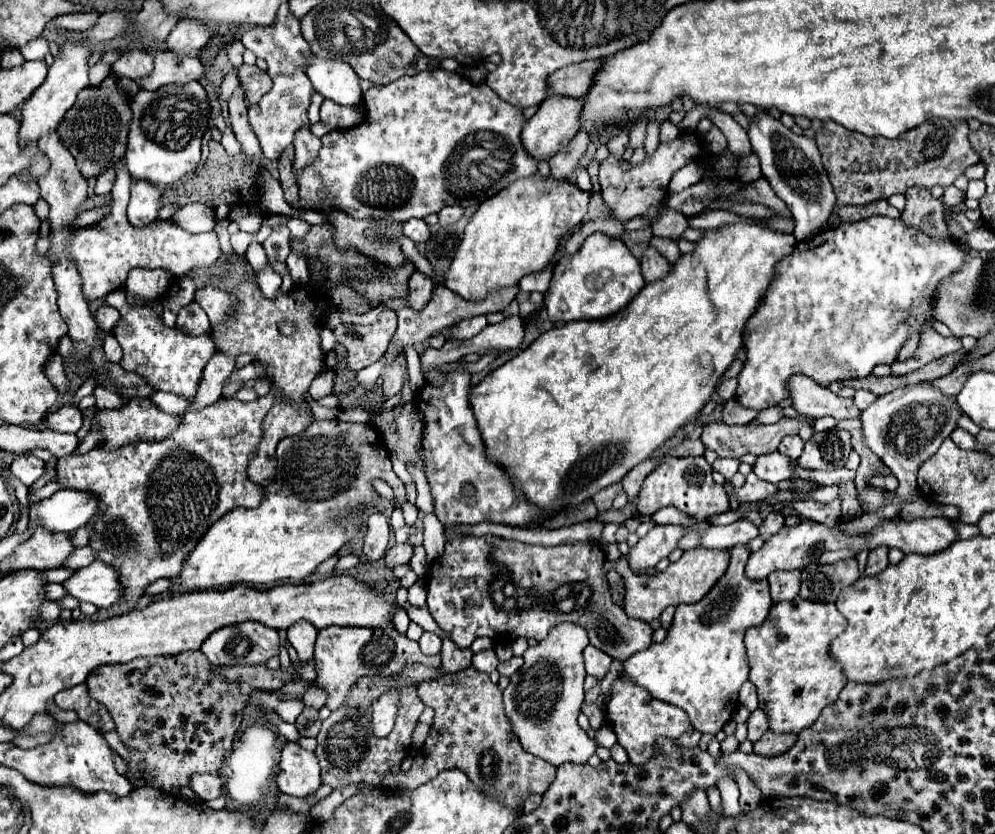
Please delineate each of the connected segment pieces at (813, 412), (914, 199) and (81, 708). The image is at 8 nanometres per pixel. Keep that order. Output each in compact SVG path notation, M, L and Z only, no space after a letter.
M793 377L791 379L791 401L793 407L815 419L819 417L835 417L841 419L859 419L861 411L855 407L853 399L843 399L821 385L815 385L809 377Z
M911 187L905 193L907 205L901 221L911 227L919 227L933 237L949 237L945 223L945 205L935 199L927 187Z
M85 683L57 693L55 703L61 709L73 709L79 715L79 719L83 719L85 723L91 723L93 729L97 729L101 733L115 729L109 711L105 709L105 705L101 705L89 697Z

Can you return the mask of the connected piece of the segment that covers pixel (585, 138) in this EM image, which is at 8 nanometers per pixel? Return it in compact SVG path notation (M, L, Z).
M581 129L569 145L565 145L559 153L555 153L551 159L549 159L549 165L551 165L551 177L555 179L569 179L585 151L589 143L589 135Z

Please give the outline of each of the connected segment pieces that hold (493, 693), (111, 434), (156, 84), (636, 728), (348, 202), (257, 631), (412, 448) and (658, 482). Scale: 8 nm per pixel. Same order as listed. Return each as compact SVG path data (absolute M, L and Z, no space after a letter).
M469 667L457 673L447 673L419 685L419 697L435 709L435 719L429 737L417 753L413 767L407 773L385 773L381 783L391 789L417 789L445 769L459 767L485 793L497 795L511 807L521 807L529 793L545 793L555 779L557 769L547 761L523 751L515 737L509 719L503 711L503 691L491 683L487 673Z
M133 397L129 399L121 409L111 409L111 411L97 411L95 417L93 417L93 425L99 425L103 427L101 433L103 433L103 439L101 439L101 445L99 447L119 447L119 445L125 445L129 441L137 441L137 439L143 439L143 441L161 441L165 437L169 437L169 433L173 433L179 425L181 425L181 417L173 417L169 413L163 413L151 399L143 399L143 397Z
M159 51L155 55L155 69L151 75L141 77L137 81L139 89L155 91L163 85L171 83L189 83L189 81L199 81L205 73L203 63L199 57L189 57L189 55L179 55L173 51Z
M617 677L611 683L611 699L607 703L607 721L613 727L619 745L629 753L629 761L635 765L643 765L653 755L653 741L659 737L681 737L689 727L689 717L683 709L667 705L647 693L647 689L639 687L635 681L627 677Z
M433 69L433 71L423 71L417 75L407 75L401 77L397 81L393 81L391 85L383 85L383 87L371 87L365 95L363 95L367 113L363 123L351 129L339 129L333 131L325 137L321 137L321 151L317 155L317 159L303 167L299 171L299 209L317 209L317 205L321 201L329 201L333 211L343 211L347 215L351 215L353 219L379 219L379 221L391 221L391 223L405 223L413 217L427 217L429 213L439 213L443 209L443 205L459 205L459 207L479 207L485 199L489 199L491 195L499 193L501 189L505 189L507 185L511 185L515 179L521 177L531 177L533 173L537 173L537 159L531 157L523 143L521 143L521 129L527 123L527 117L523 115L523 111L519 107L513 107L511 103L503 101L497 97L495 91L491 91L485 83L471 83L465 77L459 77L457 73L445 71L445 69Z
M245 621L231 627L221 627L215 633L211 633L203 645L203 655L213 665L255 665L255 663L267 663L269 657L279 653L279 635L275 629L259 623L259 621Z
M405 403L397 419L393 411L385 411L371 421L383 435L389 449L393 449L403 463L421 463L421 431L423 417L417 413L413 403Z
M669 457L665 459L641 485L637 511L641 515L653 515L657 509L673 505L679 511L687 513L695 521L705 521L713 515L729 511L729 495L723 485L717 485L711 477L713 469L705 457Z

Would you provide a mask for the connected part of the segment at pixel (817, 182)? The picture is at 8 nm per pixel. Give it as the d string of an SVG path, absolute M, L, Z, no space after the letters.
M759 111L755 119L749 119L749 139L753 151L761 159L763 177L771 183L779 199L785 201L795 219L795 239L805 241L827 227L831 207L835 203L833 187L821 165L821 155L813 139L805 135L795 135L779 119L773 119L767 111Z

